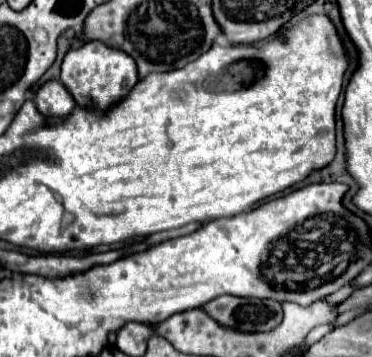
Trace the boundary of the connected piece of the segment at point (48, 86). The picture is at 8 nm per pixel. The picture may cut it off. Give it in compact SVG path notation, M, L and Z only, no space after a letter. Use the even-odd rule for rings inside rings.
M49 79L47 83L43 83L37 91L35 103L47 117L67 117L71 113L71 107L75 105L73 95L67 91L67 87L63 87L59 79Z

